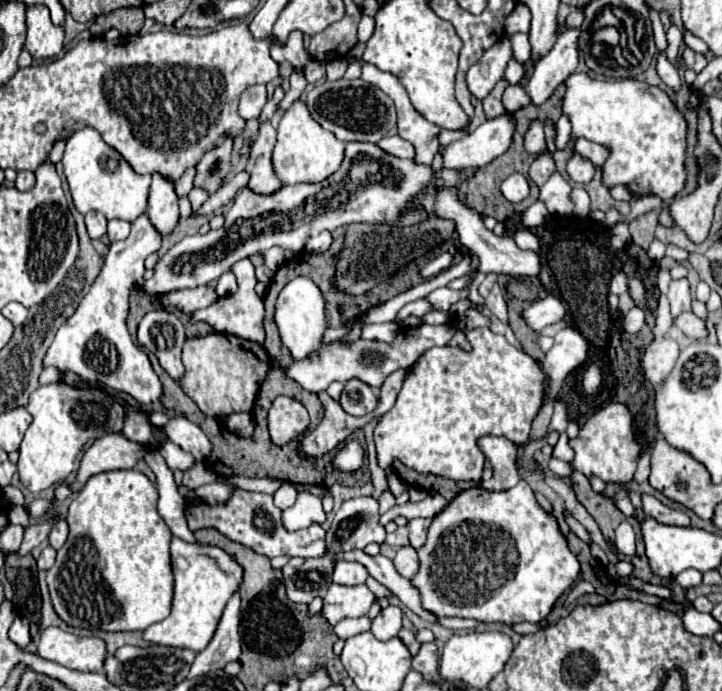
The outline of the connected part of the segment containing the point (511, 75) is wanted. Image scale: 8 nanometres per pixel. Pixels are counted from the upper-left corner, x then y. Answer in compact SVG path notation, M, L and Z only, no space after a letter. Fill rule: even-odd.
M511 60L509 62L509 66L507 66L507 72L505 72L505 80L509 82L509 84L519 84L521 82L521 78L523 78L523 74L525 74L525 70L523 70L523 66L517 62L517 60Z

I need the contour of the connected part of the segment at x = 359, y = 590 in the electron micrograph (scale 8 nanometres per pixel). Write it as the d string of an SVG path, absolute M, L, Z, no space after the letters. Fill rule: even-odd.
M331 584L325 596L323 616L331 626L335 626L343 618L365 616L375 602L377 602L375 594L365 584L361 586Z

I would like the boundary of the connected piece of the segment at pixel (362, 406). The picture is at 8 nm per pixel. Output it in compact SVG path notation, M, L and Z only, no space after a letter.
M361 380L345 382L345 388L343 388L341 400L339 400L343 410L351 416L365 416L365 414L373 412L377 408L377 402L379 402L377 392Z

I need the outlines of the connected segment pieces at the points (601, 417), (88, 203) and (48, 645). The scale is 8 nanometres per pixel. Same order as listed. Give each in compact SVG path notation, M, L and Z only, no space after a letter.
M607 404L599 412L587 418L583 424L579 436L569 442L571 448L575 450L575 460L573 468L579 470L585 476L599 476L603 482L613 482L613 484L625 484L633 480L641 448L635 440L635 428L633 428L633 416L627 410L625 404Z
M83 128L69 136L63 156L63 168L73 196L73 204L81 214L97 210L107 220L121 218L133 222L147 210L147 196L151 186L149 174L135 174L129 162L111 146L107 146L97 130Z
M45 628L39 640L37 654L45 660L67 666L69 670L99 672L105 662L107 646L101 638L92 636L93 630L87 628L79 628L79 630L83 632L69 634L63 632L61 628Z

